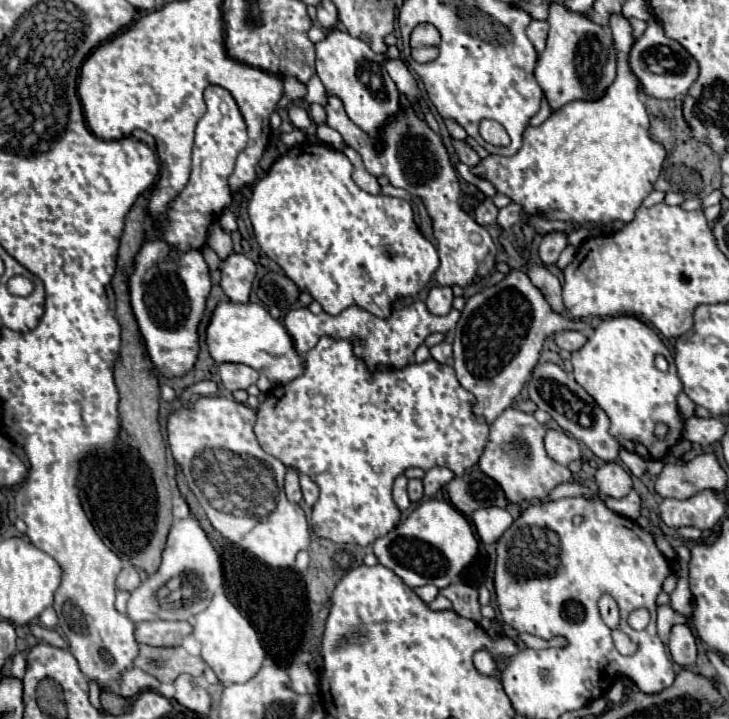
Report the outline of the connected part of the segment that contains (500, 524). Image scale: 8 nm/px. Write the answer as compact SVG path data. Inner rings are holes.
M479 508L471 516L477 536L483 544L493 544L511 526L513 518L505 508Z

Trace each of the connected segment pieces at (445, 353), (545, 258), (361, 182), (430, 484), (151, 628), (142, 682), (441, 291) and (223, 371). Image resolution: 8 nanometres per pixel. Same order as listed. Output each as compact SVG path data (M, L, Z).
M441 342L437 346L431 348L431 358L441 362L441 364L453 364L453 352L451 352L451 344L449 342Z
M553 232L553 234L545 236L541 246L539 246L539 260L541 260L541 264L543 266L555 264L565 246L567 246L567 238L565 238L563 232Z
M345 148L343 154L351 160L351 164L353 164L353 168L355 168L355 170L353 170L353 180L355 180L355 184L357 184L361 190L369 192L369 194L379 194L379 182L377 182L377 178L375 178L373 174L369 174L369 172L365 170L361 156L359 156L353 148Z
M441 466L431 468L431 470L425 474L425 478L423 478L425 494L427 494L427 496L435 494L437 490L441 490L443 484L447 484L447 482L453 480L453 478L455 478L455 474L453 474L449 468L441 468Z
M151 620L135 624L135 638L141 644L149 646L179 646L185 636L191 634L189 622L169 622L169 620Z
M127 668L121 674L121 696L131 698L131 696L135 696L135 694L139 694L143 690L149 690L149 688L157 686L157 684L159 682L153 676L145 674L143 670L139 670L139 668Z
M433 286L433 288L429 290L427 300L425 300L429 312L433 312L433 314L437 314L437 316L449 314L451 302L453 302L453 292L451 292L449 286Z
M221 364L219 376L223 386L229 392L235 392L235 390L247 390L251 384L255 384L259 378L259 372L245 364Z

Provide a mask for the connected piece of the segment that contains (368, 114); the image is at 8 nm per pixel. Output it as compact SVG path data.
M335 28L327 34L325 40L317 42L315 48L317 48L317 76L325 86L325 94L337 96L343 102L347 116L363 132L377 140L381 136L381 128L389 124L389 120L397 116L397 112L401 110L401 94L383 66L385 58L399 56L397 46L389 46L387 54L381 56L375 54L363 40L353 38L347 32Z

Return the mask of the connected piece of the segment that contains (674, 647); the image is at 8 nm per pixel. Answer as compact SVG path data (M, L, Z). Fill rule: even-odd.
M673 626L669 652L671 652L673 660L683 668L689 668L689 666L695 664L697 642L695 642L693 632L687 626Z

